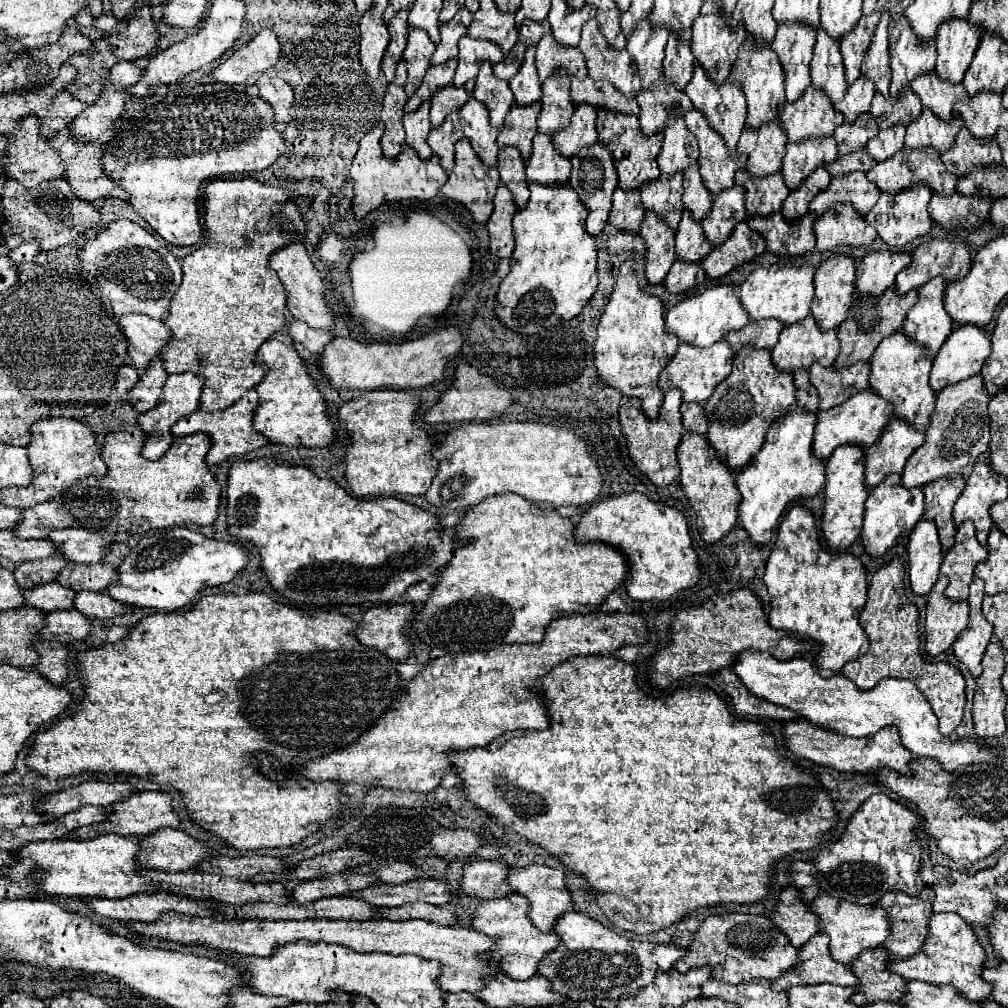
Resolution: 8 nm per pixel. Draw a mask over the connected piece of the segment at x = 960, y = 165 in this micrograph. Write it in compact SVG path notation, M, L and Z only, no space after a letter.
M962 127L958 133L954 149L950 149L940 159L946 165L946 171L956 177L964 177L980 167L1004 165L998 143L978 143L974 137L970 137L966 127Z

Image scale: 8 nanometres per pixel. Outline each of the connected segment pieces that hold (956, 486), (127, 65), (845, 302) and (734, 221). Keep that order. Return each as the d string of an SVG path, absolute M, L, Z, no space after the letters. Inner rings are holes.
M958 475L954 479L940 479L922 487L924 491L924 515L936 523L942 551L946 553L954 545L956 527L952 523L952 507L964 489L964 479Z
M122 61L122 63L116 63L112 69L110 69L110 75L108 77L114 77L114 81L118 79L118 87L124 89L128 85L134 85L138 81L142 73L142 67L138 63L130 63L130 61Z
M844 255L828 257L816 269L816 295L812 301L812 317L818 321L818 327L822 331L836 329L842 323L842 319L848 317L854 295L854 279L854 259Z
M730 187L718 195L718 199L712 205L710 215L702 221L702 229L706 239L710 241L712 249L720 247L730 231L746 219L746 209L744 209L744 191L742 187Z

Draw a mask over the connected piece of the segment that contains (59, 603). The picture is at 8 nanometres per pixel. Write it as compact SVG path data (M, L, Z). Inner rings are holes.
M52 581L46 585L26 589L24 601L28 607L34 607L42 613L50 613L50 611L60 611L60 609L72 609L74 595L76 593L70 591L70 587L62 587L58 585L58 581Z

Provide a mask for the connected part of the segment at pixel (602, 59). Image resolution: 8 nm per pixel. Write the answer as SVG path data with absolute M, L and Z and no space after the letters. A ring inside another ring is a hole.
M590 19L584 25L578 49L586 59L588 75L592 79L610 81L626 99L634 99L638 95L638 71L634 71L630 53L610 49L604 35L598 31L596 19Z

